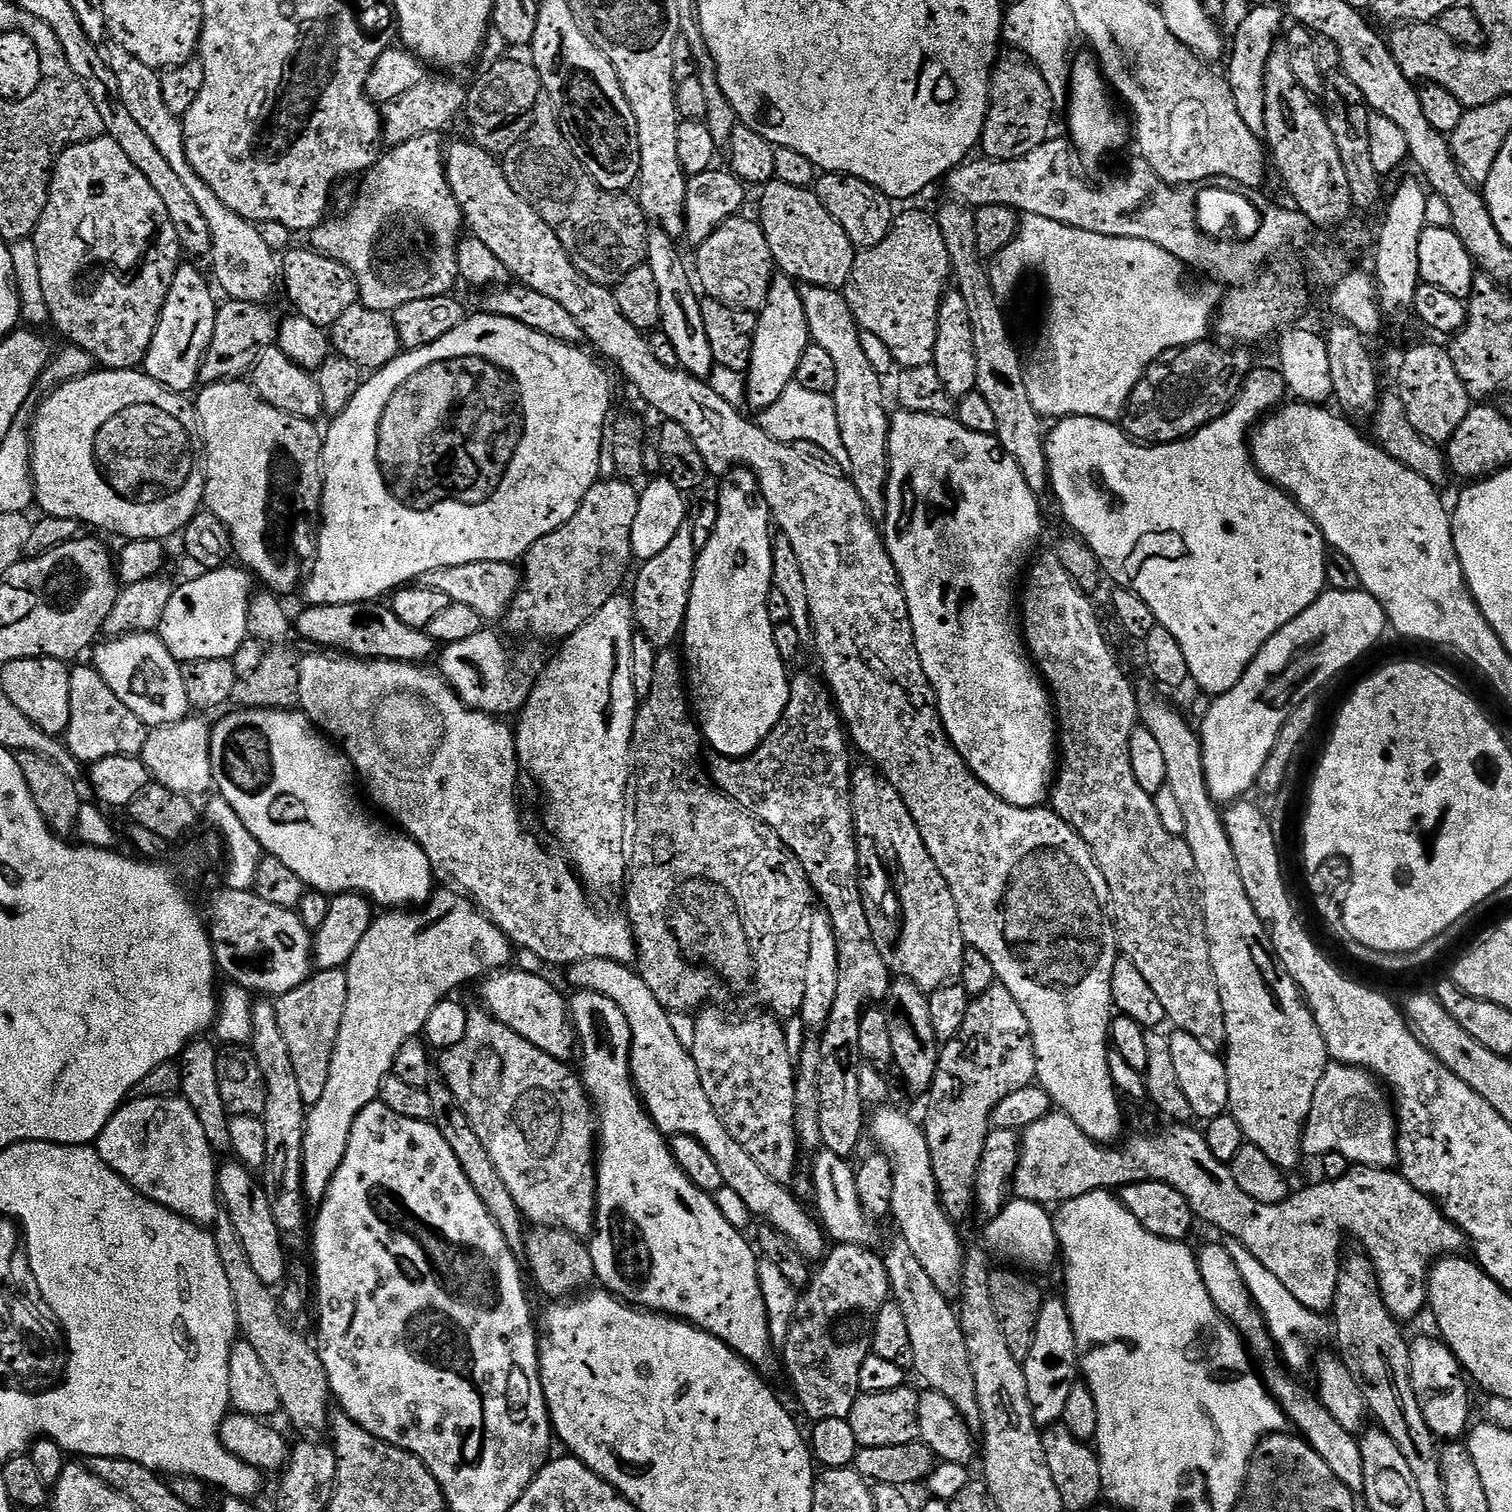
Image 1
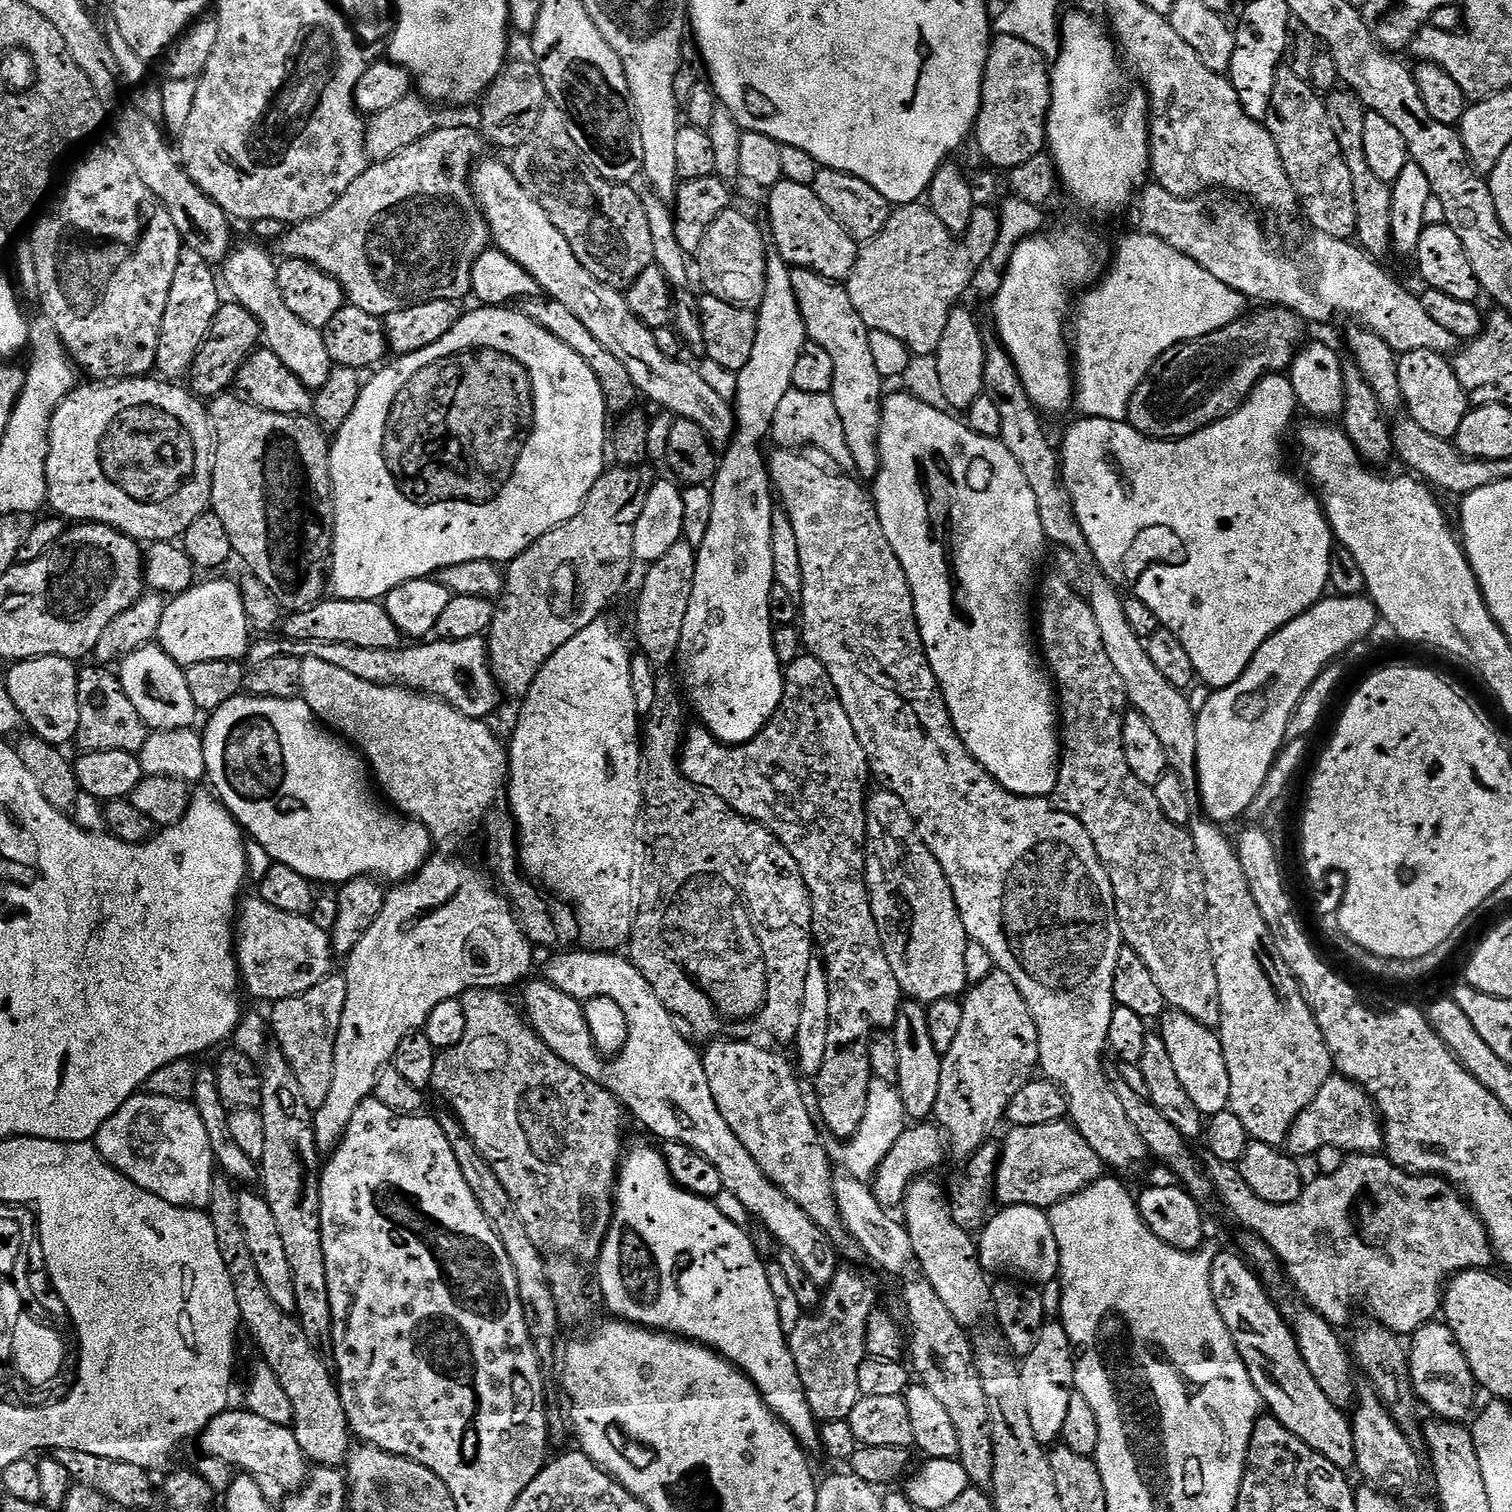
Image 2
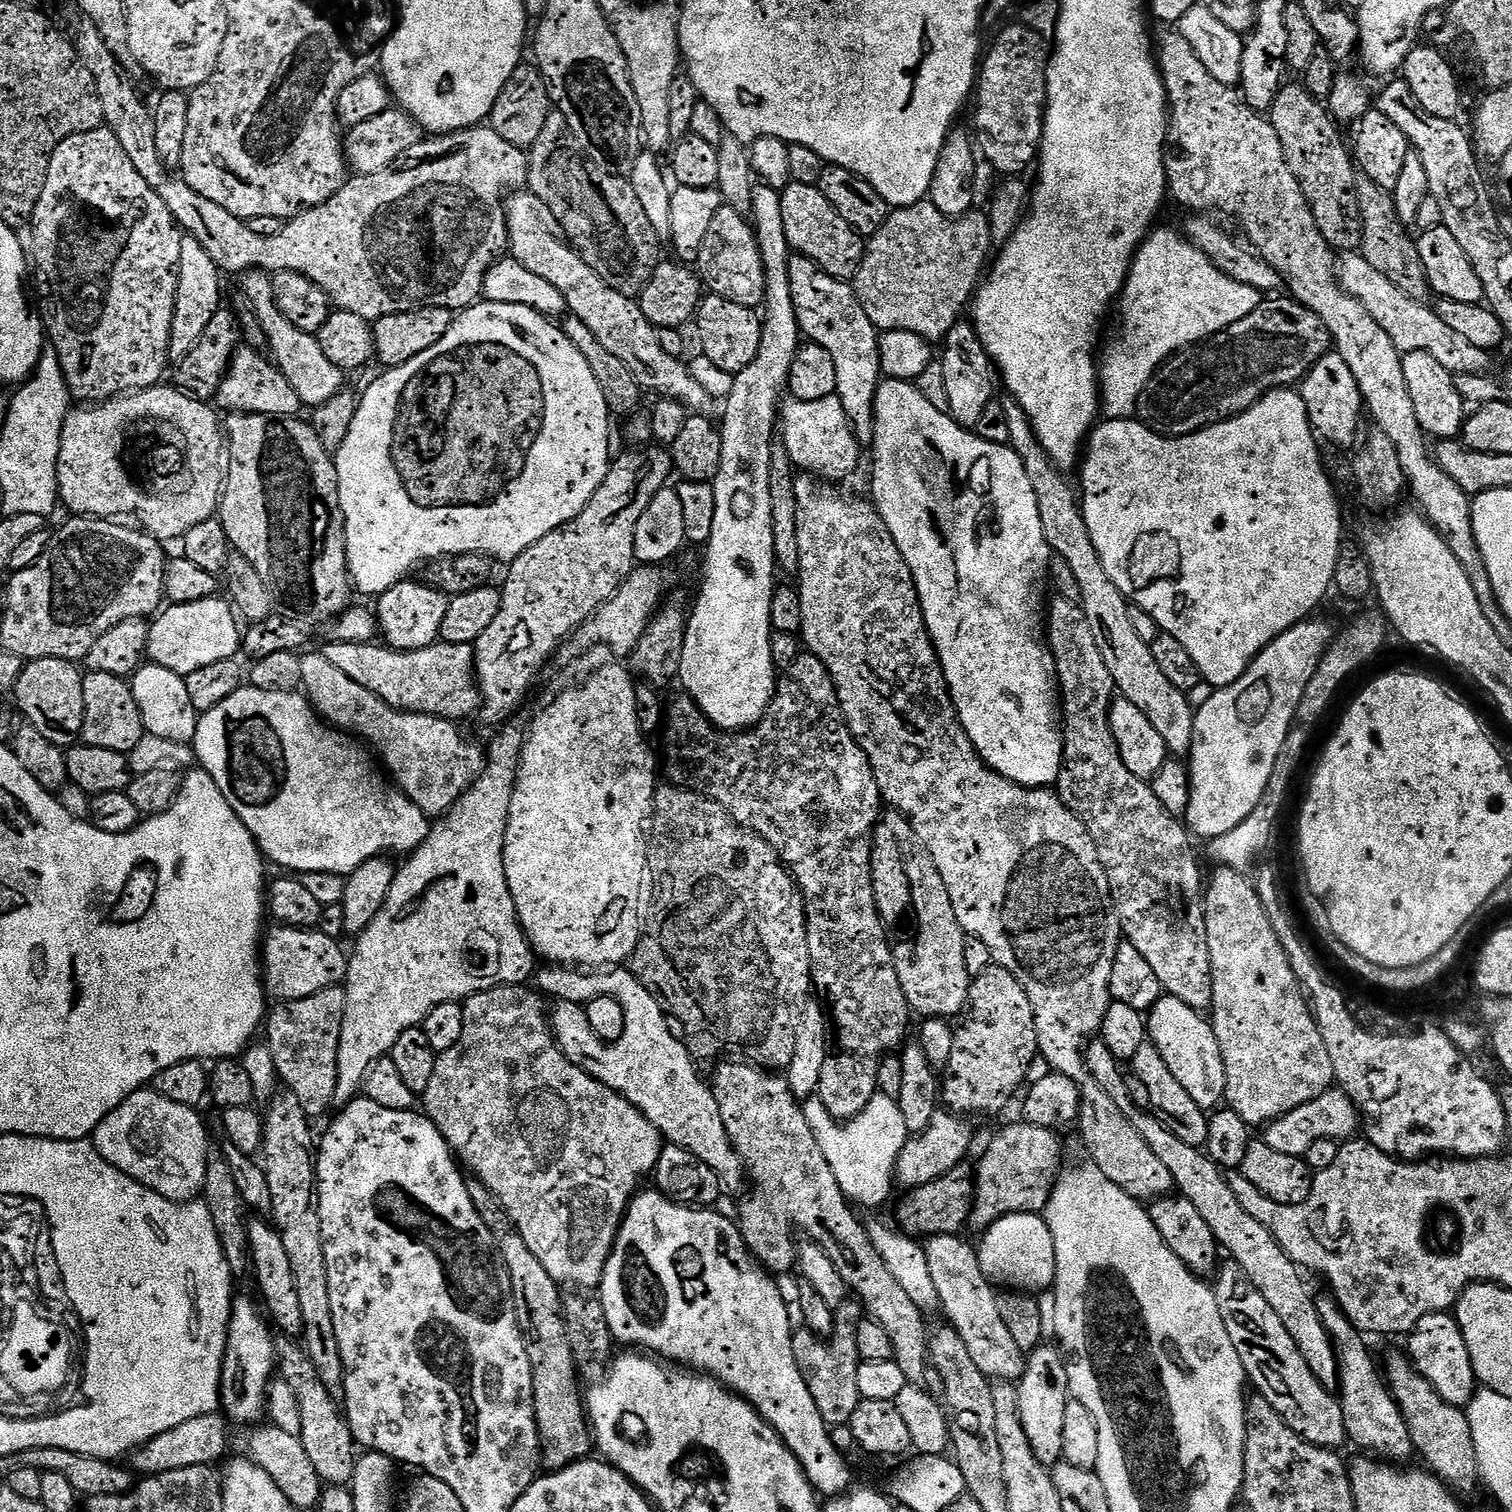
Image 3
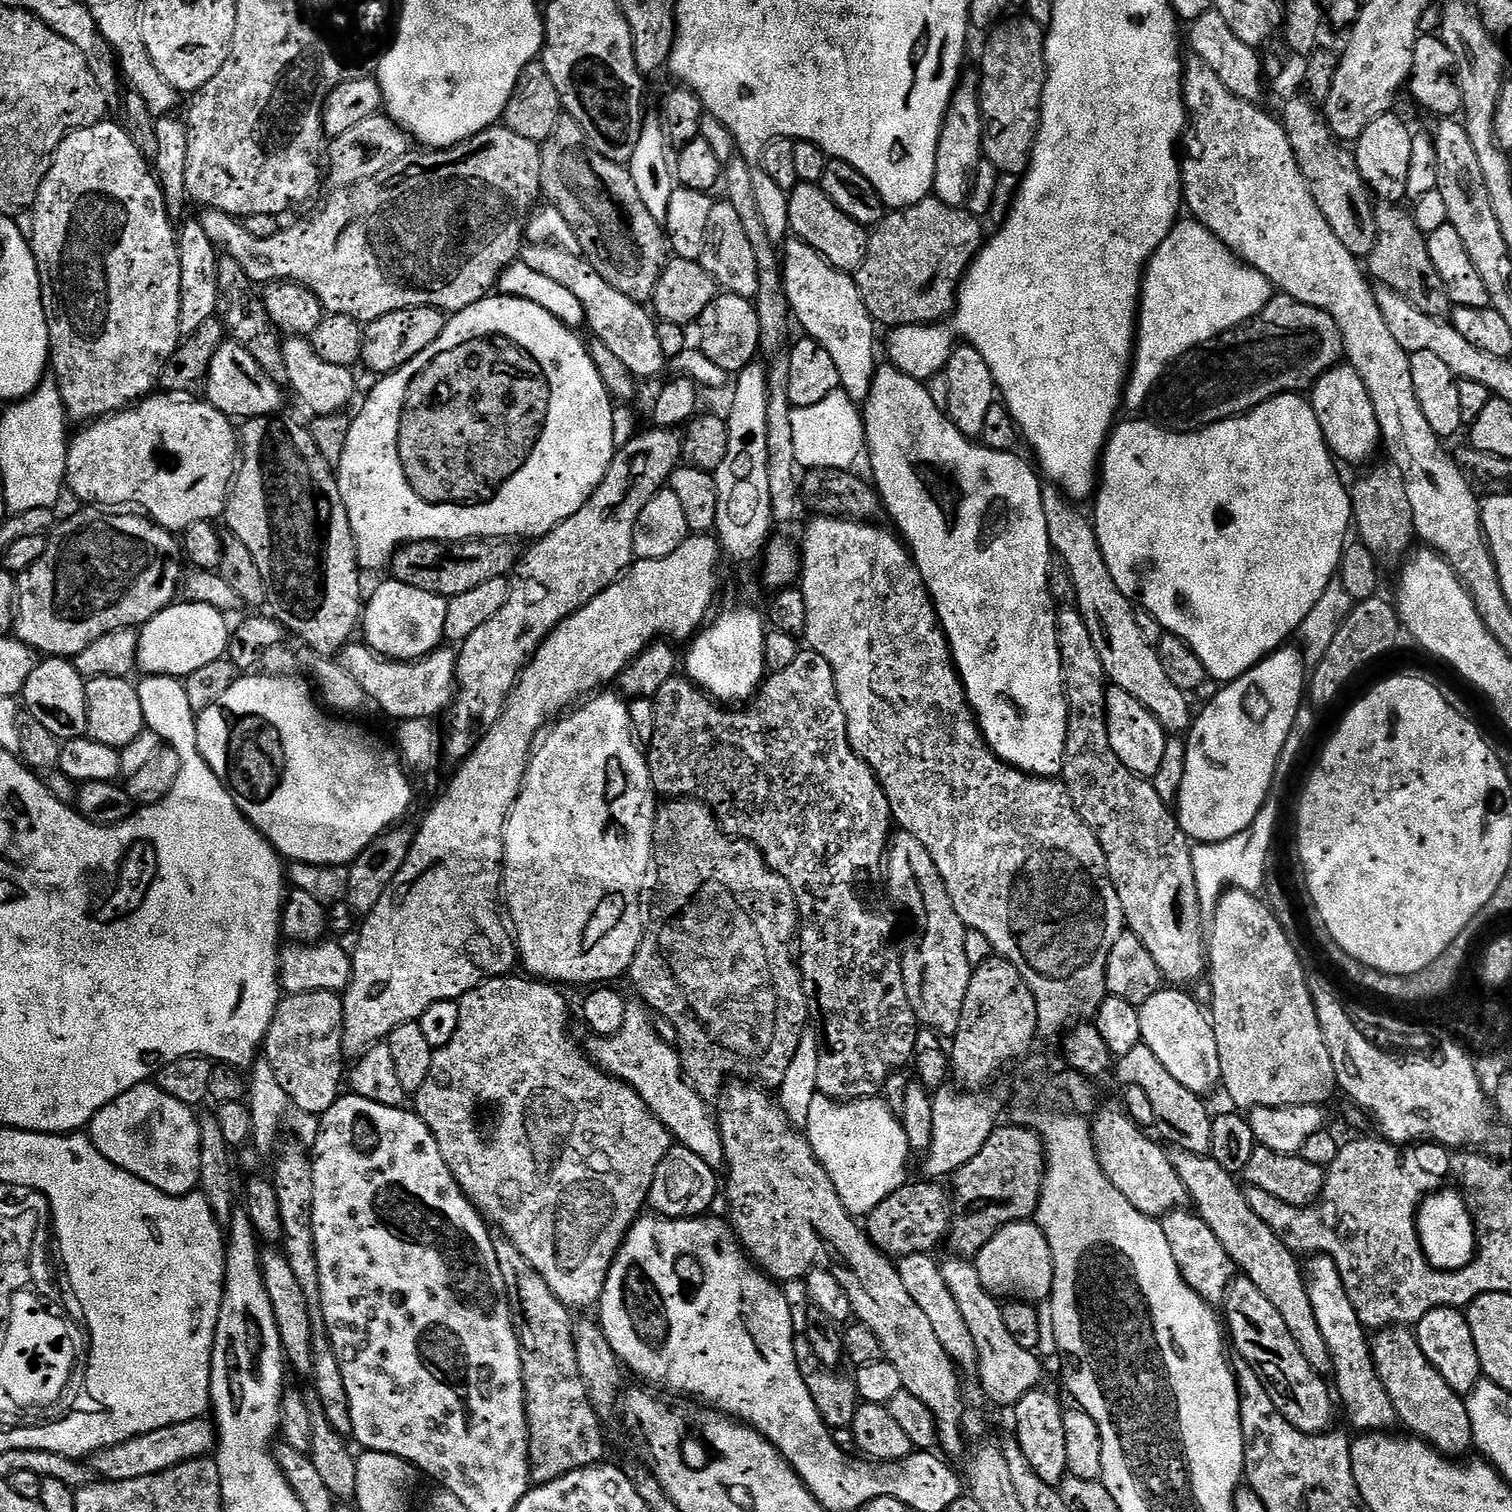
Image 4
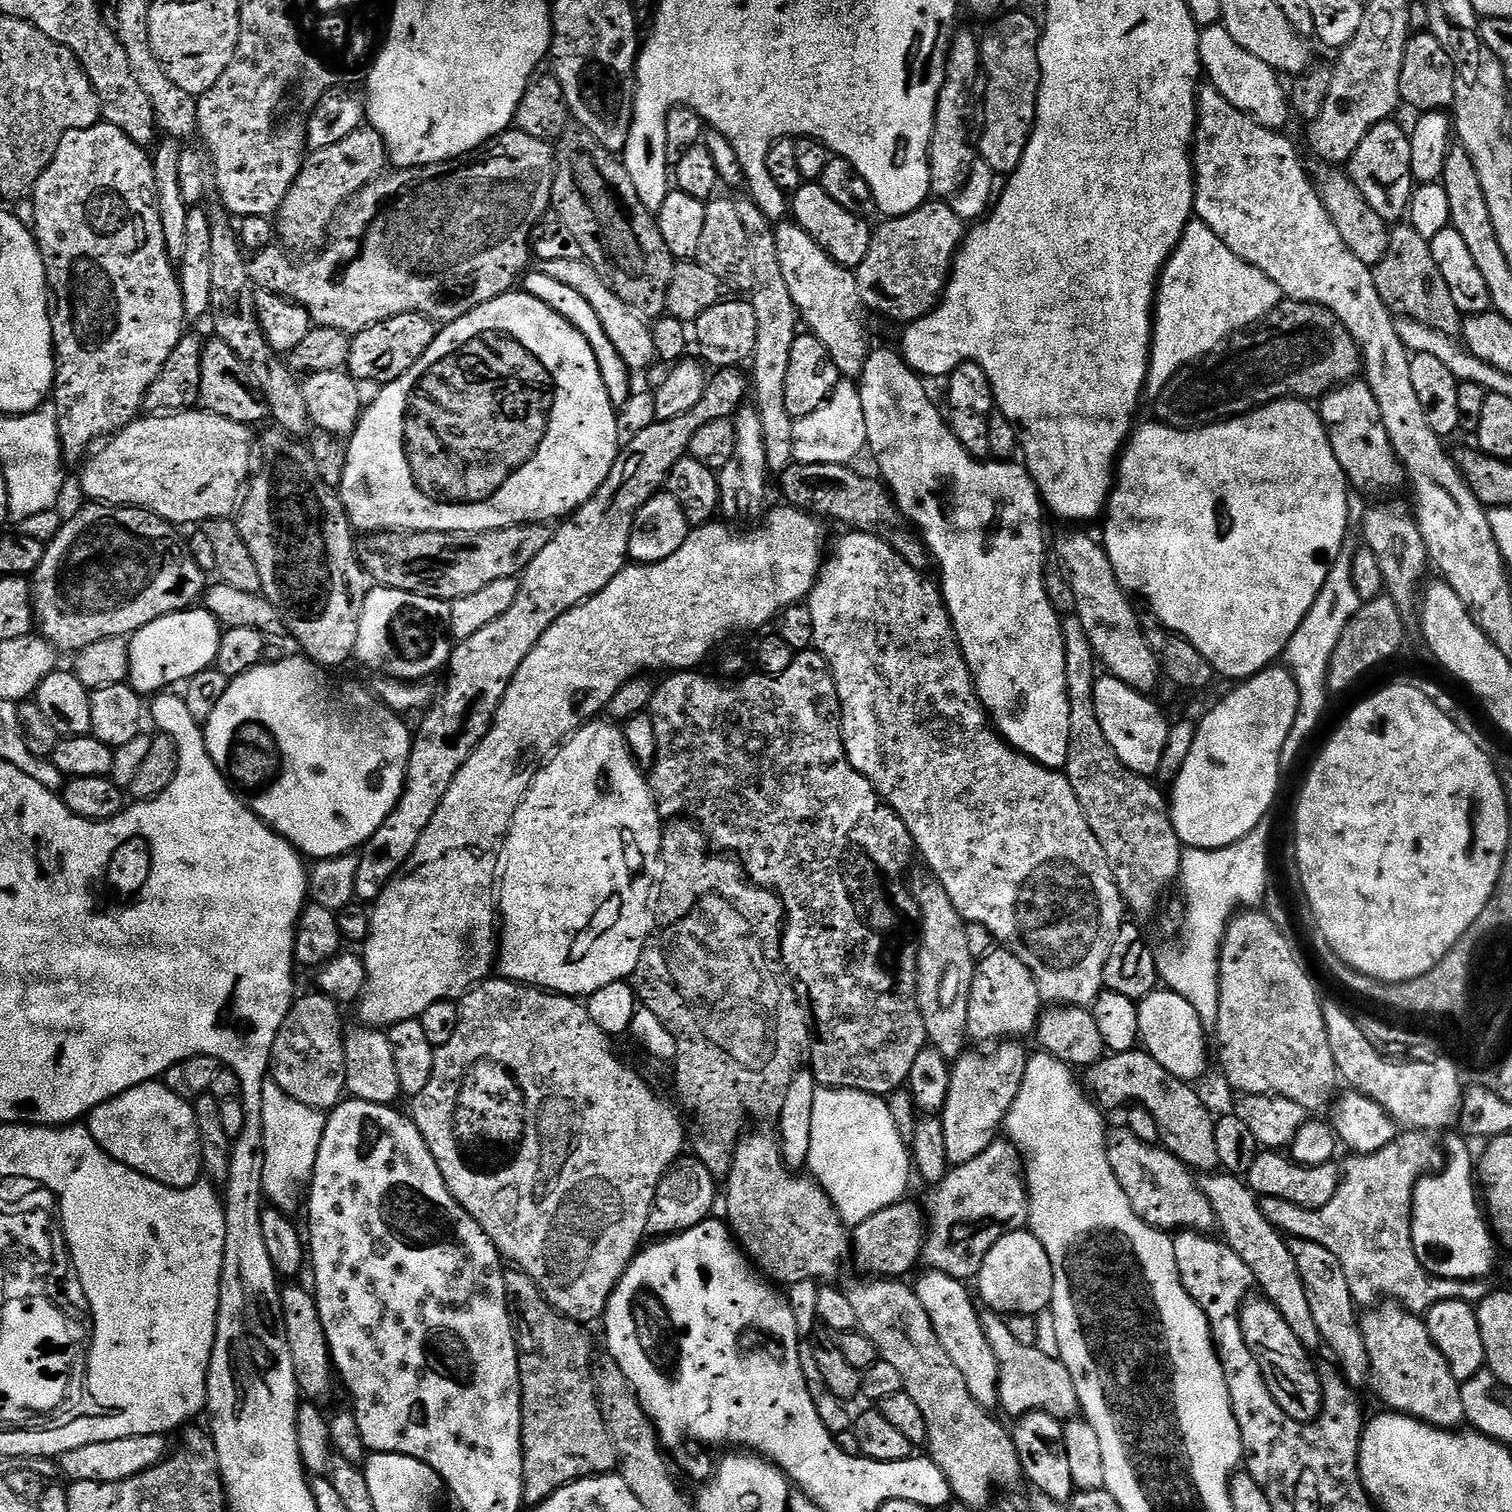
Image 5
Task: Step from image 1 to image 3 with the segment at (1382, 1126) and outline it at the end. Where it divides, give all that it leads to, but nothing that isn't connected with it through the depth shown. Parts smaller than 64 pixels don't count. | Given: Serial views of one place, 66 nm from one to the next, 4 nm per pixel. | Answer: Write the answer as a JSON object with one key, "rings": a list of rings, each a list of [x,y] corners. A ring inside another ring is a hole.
{"rings":[[[1333,1086],[1318,1098],[1290,1110],[1284,1116],[1271,1121],[1263,1129],[1262,1139],[1270,1146],[1270,1150],[1278,1150],[1278,1154],[1290,1154],[1301,1158],[1314,1146],[1314,1142],[1334,1140],[1337,1142],[1347,1141],[1357,1135],[1356,1127],[1362,1124],[1362,1117],[1354,1101],[1341,1092],[1339,1087]]]}

